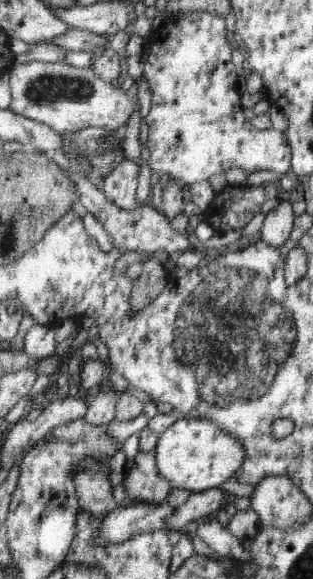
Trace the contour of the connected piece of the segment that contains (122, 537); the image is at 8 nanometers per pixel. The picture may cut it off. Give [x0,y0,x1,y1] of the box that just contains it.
[91,504,176,546]

